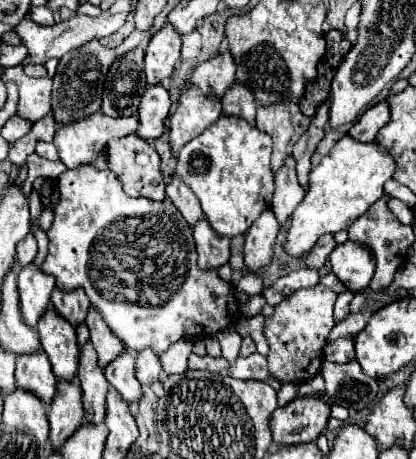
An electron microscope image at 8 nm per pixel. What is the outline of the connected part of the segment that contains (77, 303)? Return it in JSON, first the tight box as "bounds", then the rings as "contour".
{"bounds":[51,289,91,327],"contour":[[[55,289],[51,295],[51,303],[55,307],[55,313],[61,315],[65,321],[69,321],[73,327],[77,327],[79,323],[85,321],[85,315],[91,307],[85,291],[81,291],[81,289],[71,291],[71,293],[63,293],[63,291]]]}

